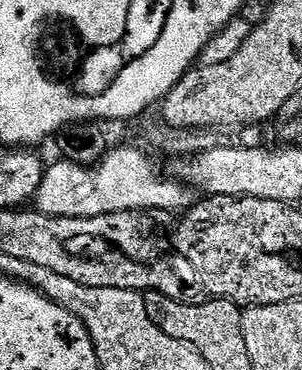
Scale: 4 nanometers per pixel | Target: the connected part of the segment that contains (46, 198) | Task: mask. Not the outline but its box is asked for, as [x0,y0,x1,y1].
[33,146,193,218]

